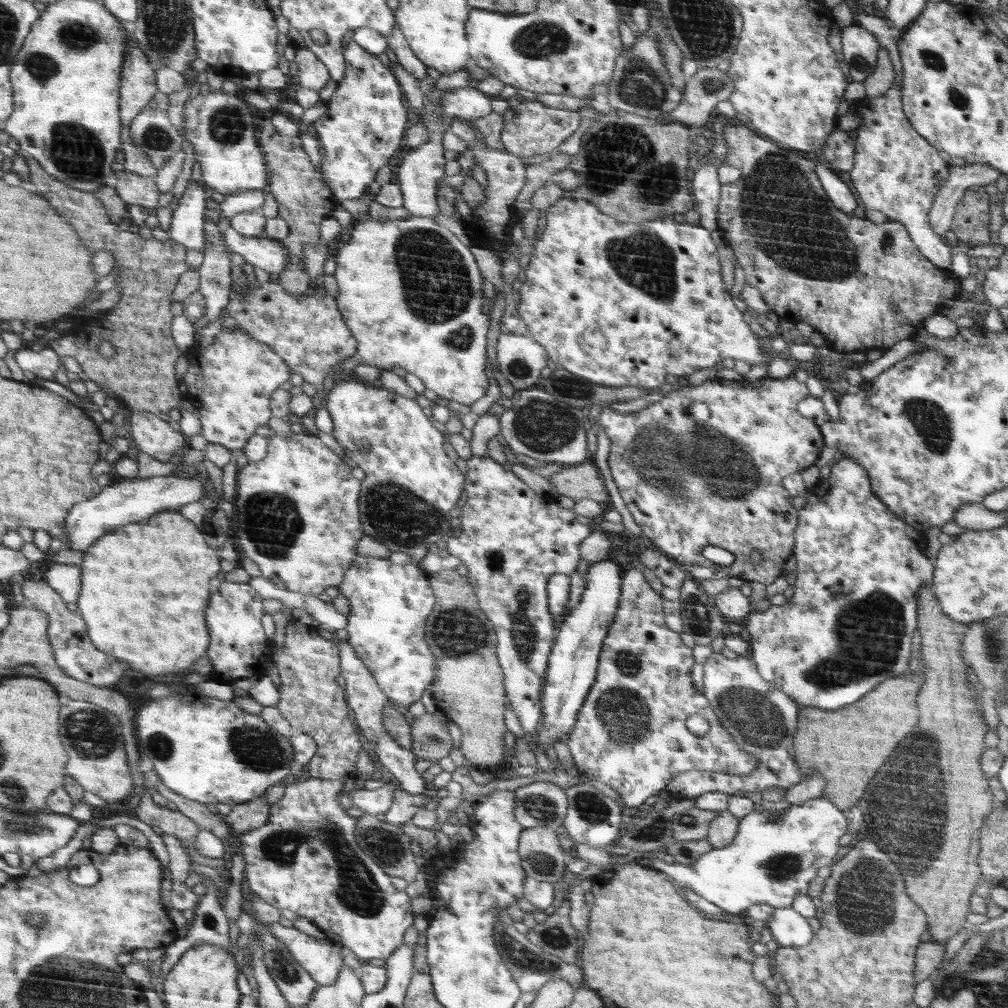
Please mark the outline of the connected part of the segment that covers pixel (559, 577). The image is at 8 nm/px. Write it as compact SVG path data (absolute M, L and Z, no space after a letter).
M556 573L549 576L547 582L547 603L548 610L553 616L554 630L559 632L560 626L568 615L566 603L568 602L570 593L570 577L564 573Z

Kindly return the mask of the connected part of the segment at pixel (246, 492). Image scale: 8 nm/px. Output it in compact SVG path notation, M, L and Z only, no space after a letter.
M304 430L300 434L290 434L290 436L269 436L267 453L263 460L249 462L247 466L239 469L237 472L237 495L234 503L236 504L236 534L238 534L238 544L242 550L242 557L253 560L262 572L262 576L273 582L278 588L288 592L302 593L317 597L322 595L328 586L338 586L343 582L346 572L350 570L358 552L359 541L366 535L362 526L360 526L360 513L358 498L360 498L360 488L362 480L352 472L352 464L344 462L344 456L336 454L332 448L327 448L319 438L316 432Z

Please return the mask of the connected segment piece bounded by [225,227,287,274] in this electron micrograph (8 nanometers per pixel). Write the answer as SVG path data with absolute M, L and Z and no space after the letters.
M234 227L225 232L225 238L230 250L243 256L253 267L278 274L287 267L287 249L279 239L242 236Z

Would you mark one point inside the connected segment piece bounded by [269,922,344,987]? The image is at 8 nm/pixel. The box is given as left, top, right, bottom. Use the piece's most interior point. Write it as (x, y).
(322, 958)

